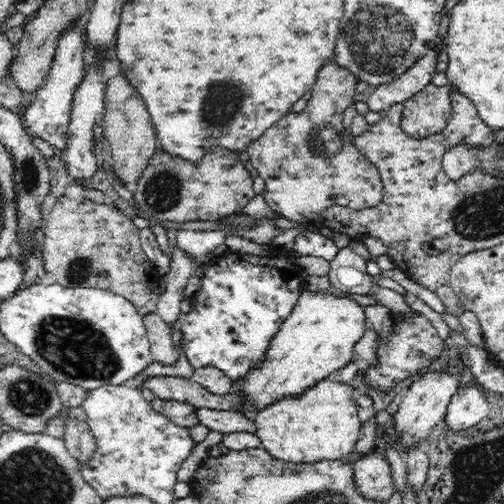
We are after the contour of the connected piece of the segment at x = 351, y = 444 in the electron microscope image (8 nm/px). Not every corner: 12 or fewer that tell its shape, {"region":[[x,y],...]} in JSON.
{"region":[[336,376],[254,414],[274,458],[338,461],[363,422]]}

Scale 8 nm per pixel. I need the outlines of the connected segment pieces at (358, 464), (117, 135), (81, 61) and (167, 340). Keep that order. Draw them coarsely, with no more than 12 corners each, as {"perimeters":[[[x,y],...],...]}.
{"perimeters":[[[364,454],[353,464],[355,485],[369,499],[394,494],[390,463]],[[124,74],[107,80],[100,124],[116,176],[136,186],[158,148]],[[82,22],[60,37],[24,112],[30,134],[65,151],[84,77]],[[145,314],[153,360],[168,365],[181,350],[172,327]]]}

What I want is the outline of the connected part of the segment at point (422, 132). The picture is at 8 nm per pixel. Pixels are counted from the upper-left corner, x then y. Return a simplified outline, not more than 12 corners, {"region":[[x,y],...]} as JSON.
{"region":[[430,83],[405,100],[404,131],[422,138],[451,117],[452,84]]}

